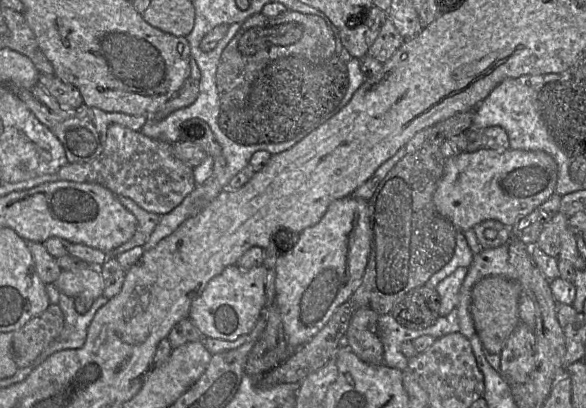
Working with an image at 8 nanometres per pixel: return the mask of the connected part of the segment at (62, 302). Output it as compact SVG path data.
M59 292L58 305L64 315L64 327L59 337L51 342L37 357L35 369L53 352L81 348L86 341L88 327L95 313L107 301L108 299L101 295L93 301L91 308L85 314L79 314L75 309L74 299Z

